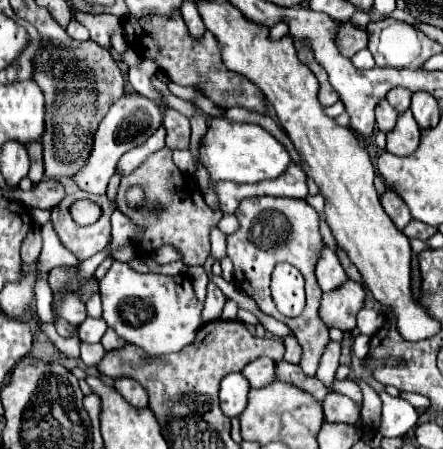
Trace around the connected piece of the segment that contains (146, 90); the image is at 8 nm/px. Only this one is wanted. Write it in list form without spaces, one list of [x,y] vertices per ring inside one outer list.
[[[143,58],[143,61],[138,65],[130,68],[128,78],[130,84],[136,92],[147,98],[156,100],[156,103],[162,107],[166,107],[162,100],[160,92],[158,92],[151,84],[150,78],[158,71],[158,67],[152,59]]]

